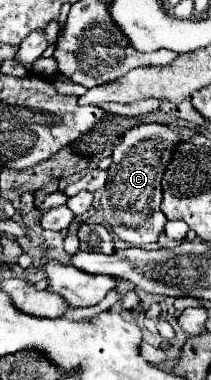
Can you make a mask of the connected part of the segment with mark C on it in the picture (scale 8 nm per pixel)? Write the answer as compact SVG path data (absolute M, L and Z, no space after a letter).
M141 123L141 125L135 125L129 131L125 131L119 145L115 145L115 149L113 149L113 155L111 155L113 163L109 167L109 183L105 185L105 191L103 191L103 197L101 197L101 211L107 219L107 223L111 225L111 229L123 241L127 241L135 247L155 243L159 233L163 231L163 227L167 223L163 211L159 209L159 205L161 205L161 179L163 179L163 173L165 173L165 169L167 169L167 165L173 157L173 151L179 143L183 143L183 137L175 129L171 129L171 125Z

